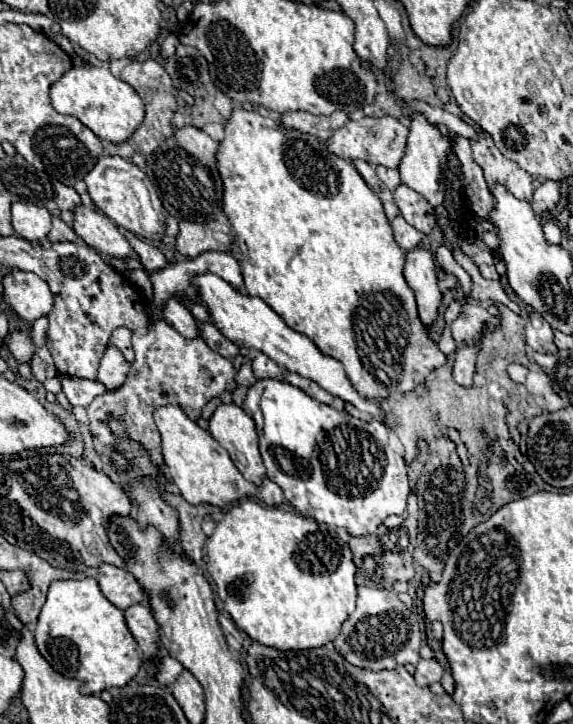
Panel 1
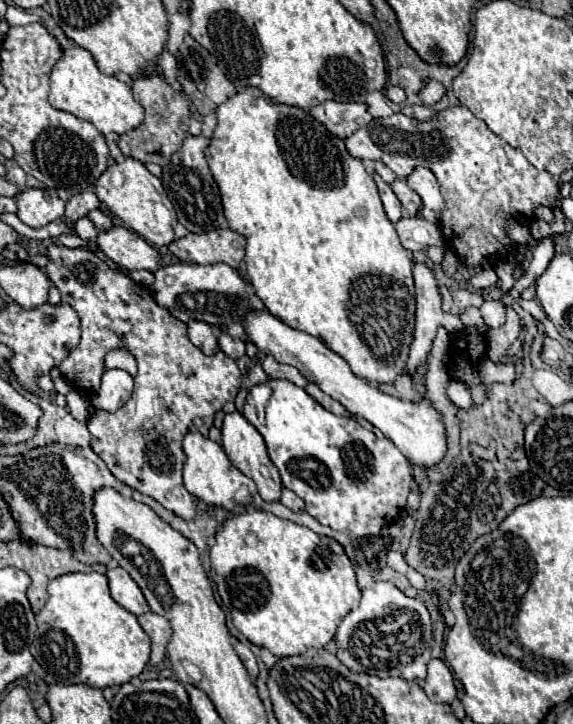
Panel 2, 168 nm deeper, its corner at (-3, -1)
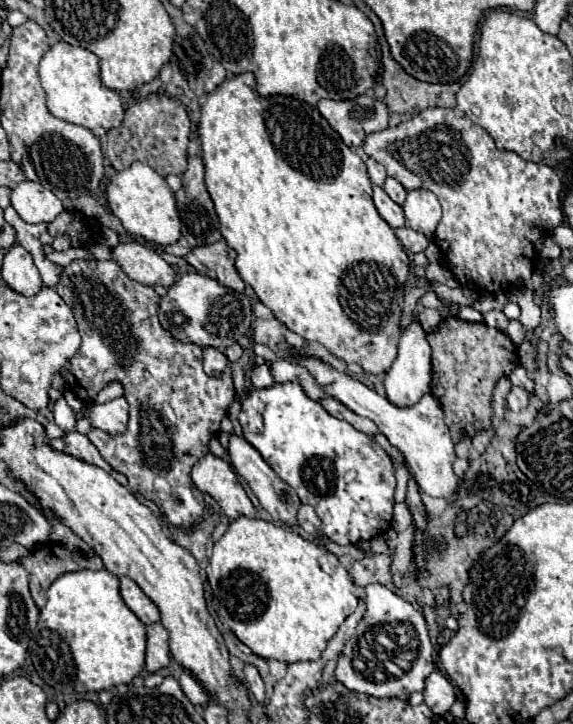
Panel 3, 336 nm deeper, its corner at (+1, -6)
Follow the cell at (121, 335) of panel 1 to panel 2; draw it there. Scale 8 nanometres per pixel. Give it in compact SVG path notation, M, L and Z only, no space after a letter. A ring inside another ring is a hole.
M112 350L106 356L106 368L118 368L126 370L130 376L136 376L136 360L126 350Z

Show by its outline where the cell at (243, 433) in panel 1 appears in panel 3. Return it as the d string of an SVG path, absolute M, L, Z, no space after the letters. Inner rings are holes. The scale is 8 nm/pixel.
M236 433L230 435L228 455L230 455L230 463L236 469L236 473L250 485L252 493L262 503L262 507L272 515L272 519L282 521L282 523L288 523L288 525L298 525L296 511L300 507L300 499L298 499L296 491L270 469L270 465L262 459L262 455L242 435L236 435Z

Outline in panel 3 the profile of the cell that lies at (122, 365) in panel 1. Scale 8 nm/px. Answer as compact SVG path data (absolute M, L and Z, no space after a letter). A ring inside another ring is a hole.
M116 397L108 403L94 403L88 417L92 427L98 427L110 435L126 431L128 423L128 403L124 397Z

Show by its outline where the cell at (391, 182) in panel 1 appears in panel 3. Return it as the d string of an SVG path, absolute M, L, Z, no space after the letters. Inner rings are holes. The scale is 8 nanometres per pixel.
M368 159L366 161L366 167L368 167L368 175L370 175L370 181L374 183L374 185L384 185L384 179L386 179L386 171L384 171L384 167L380 165L380 163L376 163L374 159Z

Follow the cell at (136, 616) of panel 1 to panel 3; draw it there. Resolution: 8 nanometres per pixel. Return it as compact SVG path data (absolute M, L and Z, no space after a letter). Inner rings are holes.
M162 623L146 625L148 645L146 645L146 669L150 673L160 671L168 665L170 653L168 653L168 631Z

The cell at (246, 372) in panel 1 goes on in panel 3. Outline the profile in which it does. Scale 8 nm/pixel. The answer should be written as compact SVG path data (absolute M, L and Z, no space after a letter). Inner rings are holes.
M264 363L264 365L254 367L250 379L252 379L252 385L254 385L254 387L270 387L270 385L274 383L274 379L272 379L272 375L270 375L270 365Z

